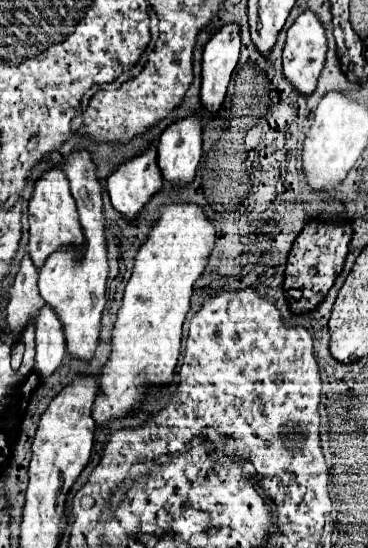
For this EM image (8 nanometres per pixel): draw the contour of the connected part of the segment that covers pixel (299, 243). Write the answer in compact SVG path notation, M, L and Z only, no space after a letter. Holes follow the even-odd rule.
M308 222L302 234L294 240L292 250L288 254L288 266L284 274L284 296L290 302L292 314L304 314L314 310L328 294L328 290L334 286L336 276L340 274L344 266L344 258L348 254L348 242L352 240L352 228L340 226L340 224L324 224L324 222ZM290 290L296 290L298 294L288 294Z

